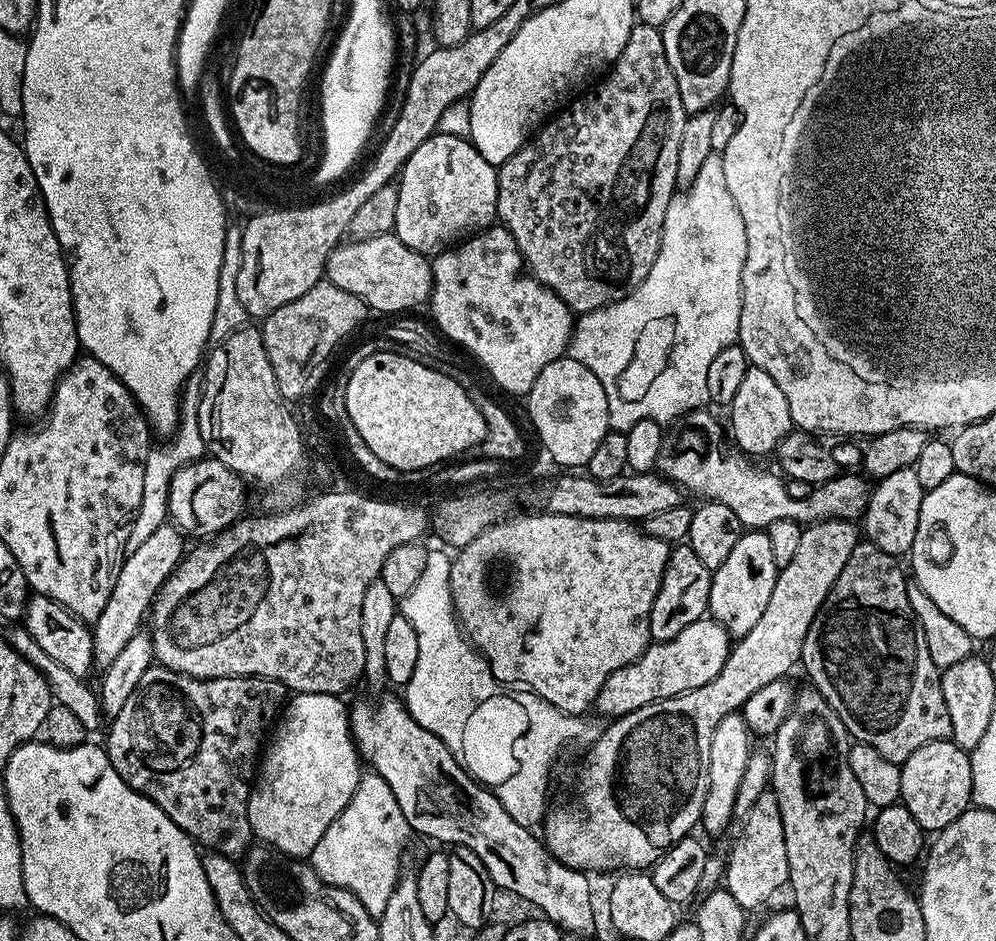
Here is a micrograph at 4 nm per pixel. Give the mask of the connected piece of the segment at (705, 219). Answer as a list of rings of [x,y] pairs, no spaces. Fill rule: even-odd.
[[[713,154],[706,158],[702,170],[698,170],[698,178],[687,185],[683,190],[677,191],[672,197],[670,206],[666,210],[666,218],[662,226],[662,238],[658,258],[654,258],[654,266],[650,266],[650,274],[640,283],[626,298],[622,298],[613,304],[607,304],[593,312],[585,312],[575,321],[572,329],[572,341],[568,344],[567,355],[573,356],[582,366],[586,366],[602,382],[602,390],[606,390],[606,402],[608,403],[608,427],[613,432],[626,432],[634,426],[634,422],[653,420],[662,426],[667,426],[673,420],[703,409],[709,403],[706,390],[706,374],[710,370],[710,362],[714,362],[715,356],[726,346],[737,343],[740,334],[740,311],[742,310],[742,266],[746,262],[746,226],[742,222],[742,214],[738,214],[738,206],[730,195],[726,186],[726,174],[724,173],[724,157]]]

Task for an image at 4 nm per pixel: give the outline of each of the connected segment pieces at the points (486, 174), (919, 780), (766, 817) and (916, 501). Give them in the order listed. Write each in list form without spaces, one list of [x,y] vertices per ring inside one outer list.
[[[434,134],[400,169],[394,235],[414,251],[432,254],[489,227],[497,219],[497,171],[497,165],[478,154],[471,139]]]
[[[951,738],[935,740],[910,754],[900,765],[900,800],[918,818],[925,833],[940,832],[972,804],[972,757]]]
[[[767,790],[751,806],[750,812],[742,820],[744,829],[726,857],[724,864],[723,887],[745,910],[760,908],[776,891],[788,882],[786,862],[786,838],[782,830],[782,814],[778,810],[776,793]]]
[[[915,467],[894,470],[894,474],[879,477],[871,489],[862,517],[862,532],[867,543],[891,556],[907,557],[914,546],[914,534],[918,534],[918,513],[922,510],[925,491],[922,482],[918,482]]]

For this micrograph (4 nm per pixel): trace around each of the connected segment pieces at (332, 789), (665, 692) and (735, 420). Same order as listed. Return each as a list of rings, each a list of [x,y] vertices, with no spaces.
[[[301,692],[293,695],[275,725],[276,737],[273,738],[272,745],[270,740],[259,761],[258,775],[248,799],[252,835],[257,841],[277,852],[283,852],[289,858],[311,857],[314,846],[318,846],[330,822],[334,822],[334,818],[342,814],[360,781],[362,761],[357,753],[356,743],[352,740],[352,731],[348,725],[349,709],[346,704],[344,708],[344,702],[341,697],[330,694]]]
[[[705,618],[690,622],[682,634],[669,640],[649,643],[637,660],[610,674],[598,694],[595,711],[600,711],[607,718],[625,716],[642,706],[653,704],[655,700],[674,698],[698,686],[706,686],[706,682],[718,678],[718,670],[722,670],[729,651],[728,631],[718,621]]]
[[[749,367],[746,378],[742,378],[742,387],[739,388],[738,394],[734,394],[730,411],[732,411],[732,428],[730,424],[731,439],[734,441],[735,447],[752,458],[764,456],[767,452],[768,455],[775,453],[782,440],[794,428],[790,418],[790,406],[786,402],[786,394],[782,394],[782,389],[778,387],[778,382],[774,382],[774,378],[770,378],[770,374],[766,374],[766,370],[761,368]]]

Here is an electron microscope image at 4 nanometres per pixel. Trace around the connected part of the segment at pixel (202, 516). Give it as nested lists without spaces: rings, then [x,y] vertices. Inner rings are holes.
[[[201,458],[184,464],[176,471],[168,487],[168,520],[188,538],[219,536],[245,515],[244,488],[246,481],[222,462]]]

